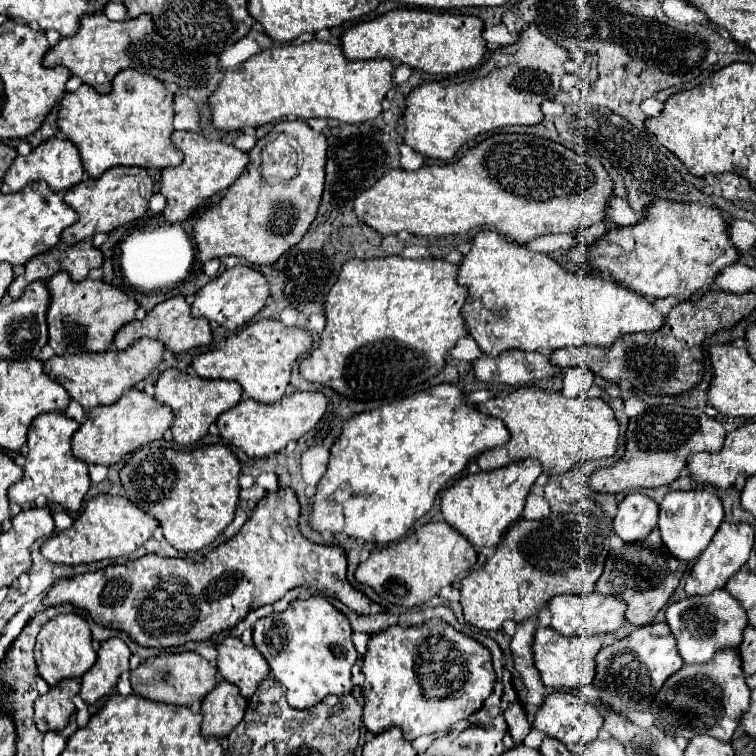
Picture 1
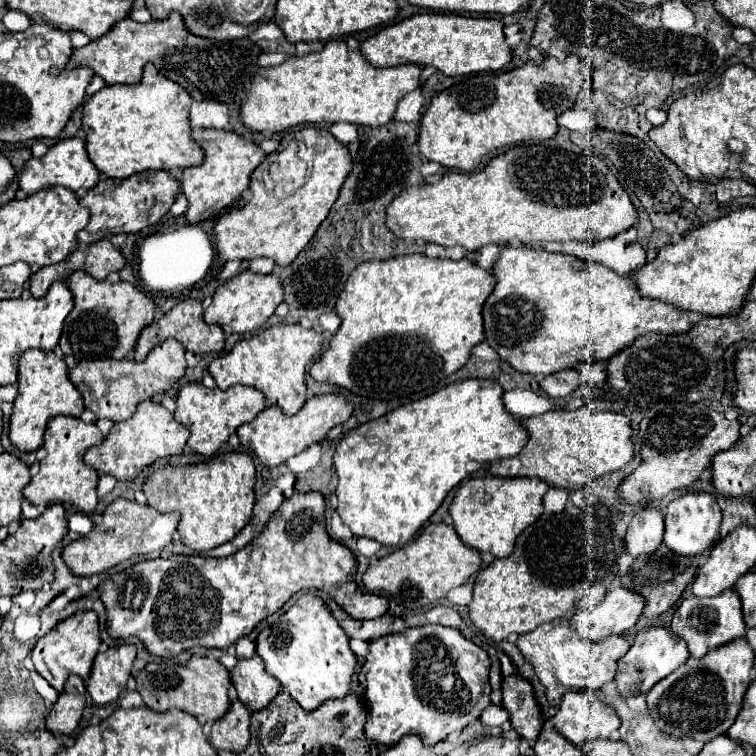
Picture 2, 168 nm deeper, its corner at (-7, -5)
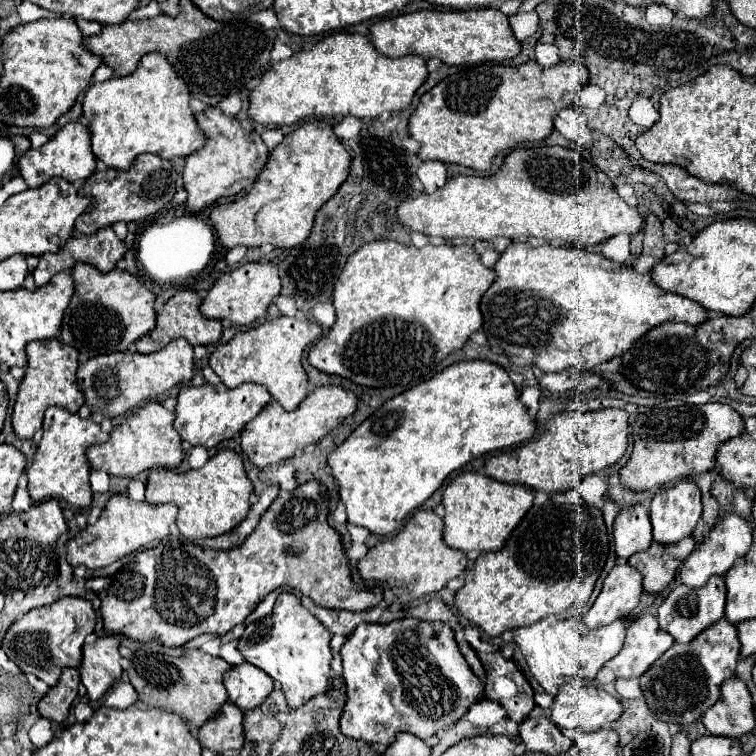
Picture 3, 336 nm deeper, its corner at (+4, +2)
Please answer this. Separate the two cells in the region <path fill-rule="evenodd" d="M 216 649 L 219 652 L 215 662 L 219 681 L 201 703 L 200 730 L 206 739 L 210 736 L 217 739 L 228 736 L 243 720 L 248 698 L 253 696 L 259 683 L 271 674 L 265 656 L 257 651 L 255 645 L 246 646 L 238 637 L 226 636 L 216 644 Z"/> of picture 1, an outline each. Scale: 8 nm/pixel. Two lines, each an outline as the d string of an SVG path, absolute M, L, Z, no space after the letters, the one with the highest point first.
M226 636L216 644L219 678L232 682L246 699L253 696L259 683L269 677L270 667L255 645L246 646L235 636Z
M219 678L215 688L205 695L201 703L202 721L200 723L201 734L204 738L214 736L217 739L228 736L234 728L243 720L248 699L246 699L239 687L232 682Z

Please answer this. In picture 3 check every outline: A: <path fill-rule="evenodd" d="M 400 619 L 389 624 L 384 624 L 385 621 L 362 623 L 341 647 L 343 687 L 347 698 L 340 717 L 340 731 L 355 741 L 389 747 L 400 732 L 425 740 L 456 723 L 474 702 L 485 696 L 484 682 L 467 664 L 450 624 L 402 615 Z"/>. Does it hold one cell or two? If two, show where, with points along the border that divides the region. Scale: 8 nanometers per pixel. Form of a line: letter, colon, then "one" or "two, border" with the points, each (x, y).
A: one

